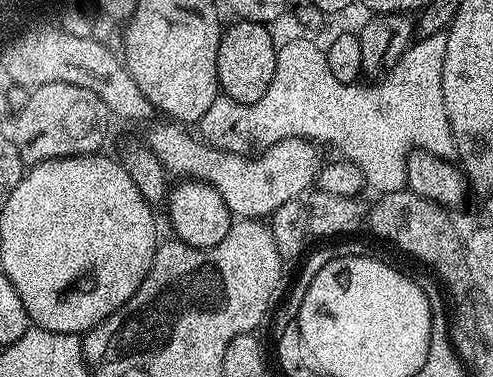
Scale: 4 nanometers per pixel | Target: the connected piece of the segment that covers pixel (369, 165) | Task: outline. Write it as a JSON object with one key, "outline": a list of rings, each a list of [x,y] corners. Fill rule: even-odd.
{"outline":[[[446,31],[416,39],[388,72],[368,83],[371,84],[368,88],[363,82],[337,82],[337,78],[333,78],[333,70],[329,70],[326,51],[322,47],[318,48],[313,41],[291,40],[288,44],[280,43],[275,54],[275,73],[273,82],[269,82],[269,90],[265,90],[265,94],[261,94],[261,98],[252,104],[242,104],[230,100],[228,96],[219,95],[199,120],[198,135],[208,144],[244,154],[258,154],[294,136],[320,145],[332,144],[343,151],[340,153],[344,157],[353,157],[355,165],[363,172],[364,181],[375,194],[402,192],[407,188],[407,158],[412,152],[432,152],[434,156],[449,161],[454,161],[457,156],[453,126],[449,126],[449,114],[445,110],[445,90],[441,90],[446,41]]]}

